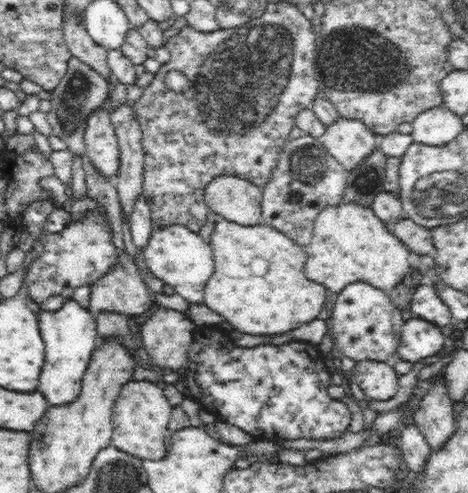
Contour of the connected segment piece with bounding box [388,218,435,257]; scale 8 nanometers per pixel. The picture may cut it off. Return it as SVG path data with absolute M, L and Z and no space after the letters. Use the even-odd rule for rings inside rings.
M401 219L388 225L388 228L410 252L426 257L427 253L435 249L431 230L416 224L411 219Z

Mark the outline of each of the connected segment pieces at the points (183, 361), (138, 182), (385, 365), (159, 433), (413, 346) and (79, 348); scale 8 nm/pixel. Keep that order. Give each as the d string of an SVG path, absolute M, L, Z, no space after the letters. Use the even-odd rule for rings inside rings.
M154 307L141 321L141 336L146 352L159 371L176 371L184 374L188 366L192 331L196 324L186 313L173 309Z
M128 103L110 111L119 142L119 169L113 181L118 192L122 213L129 219L136 197L143 190L144 149L142 127Z
M362 360L352 371L352 379L371 400L390 400L396 396L398 378L391 361Z
M142 380L124 384L113 402L111 444L132 456L140 457L143 461L160 460L168 449L167 439L172 409L162 389L155 383Z
M410 318L402 326L400 344L395 356L414 365L442 350L444 339L441 327L436 327L427 320Z
M68 300L58 312L40 310L37 321L45 344L45 362L38 388L44 390L49 406L71 403L80 394L83 376L99 338L95 317L96 314L88 312L74 300Z

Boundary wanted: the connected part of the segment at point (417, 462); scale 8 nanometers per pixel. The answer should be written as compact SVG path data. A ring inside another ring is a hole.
M407 425L403 430L398 431L397 435L399 448L407 466L418 474L423 469L423 464L432 448L416 425Z

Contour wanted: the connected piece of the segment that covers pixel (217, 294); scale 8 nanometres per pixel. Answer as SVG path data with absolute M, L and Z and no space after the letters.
M220 218L212 226L213 232L208 243L213 251L215 271L208 279L204 292L204 304L220 314L232 325L232 330L254 334L254 336L274 336L298 328L304 322L316 320L326 302L326 288L304 274L307 253L292 238L285 236L272 225L240 225Z

